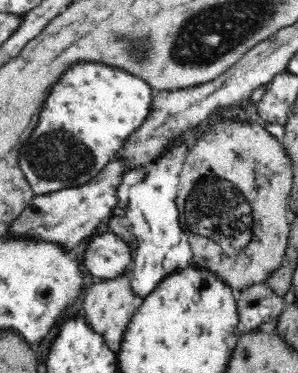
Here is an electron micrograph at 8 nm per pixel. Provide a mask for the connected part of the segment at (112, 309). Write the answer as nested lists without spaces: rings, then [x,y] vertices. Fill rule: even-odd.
[[[123,271],[116,277],[110,279],[99,279],[93,282],[91,286],[85,290],[83,296],[83,312],[87,317],[89,325],[105,338],[105,343],[109,345],[116,354],[121,350],[121,343],[124,339],[125,330],[129,320],[132,320],[133,313],[142,303],[144,298],[133,291],[131,279],[128,271]]]

